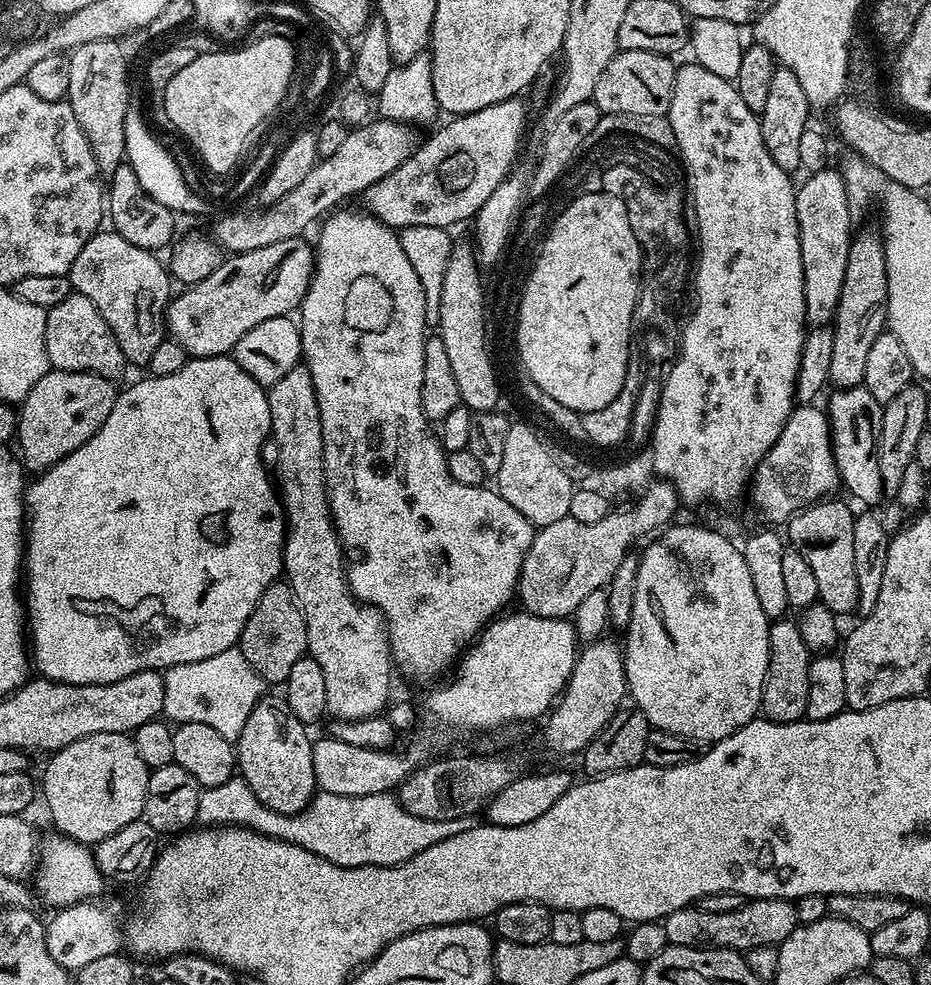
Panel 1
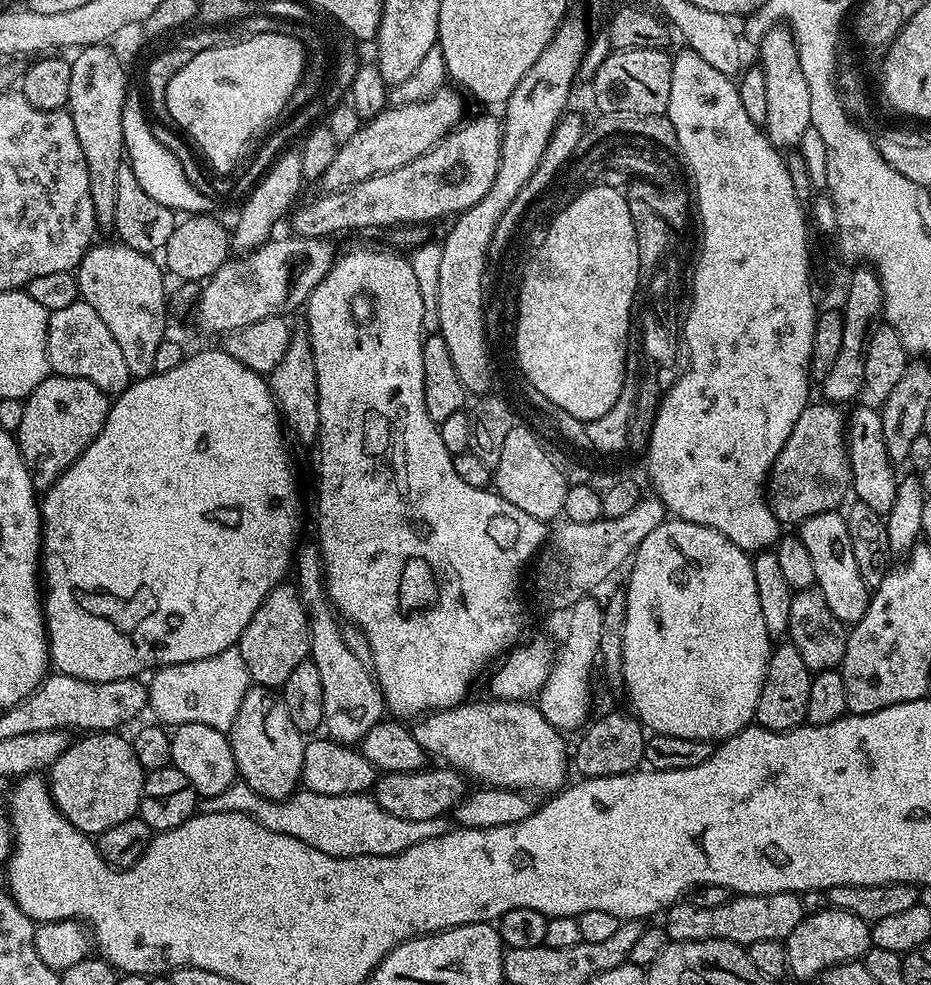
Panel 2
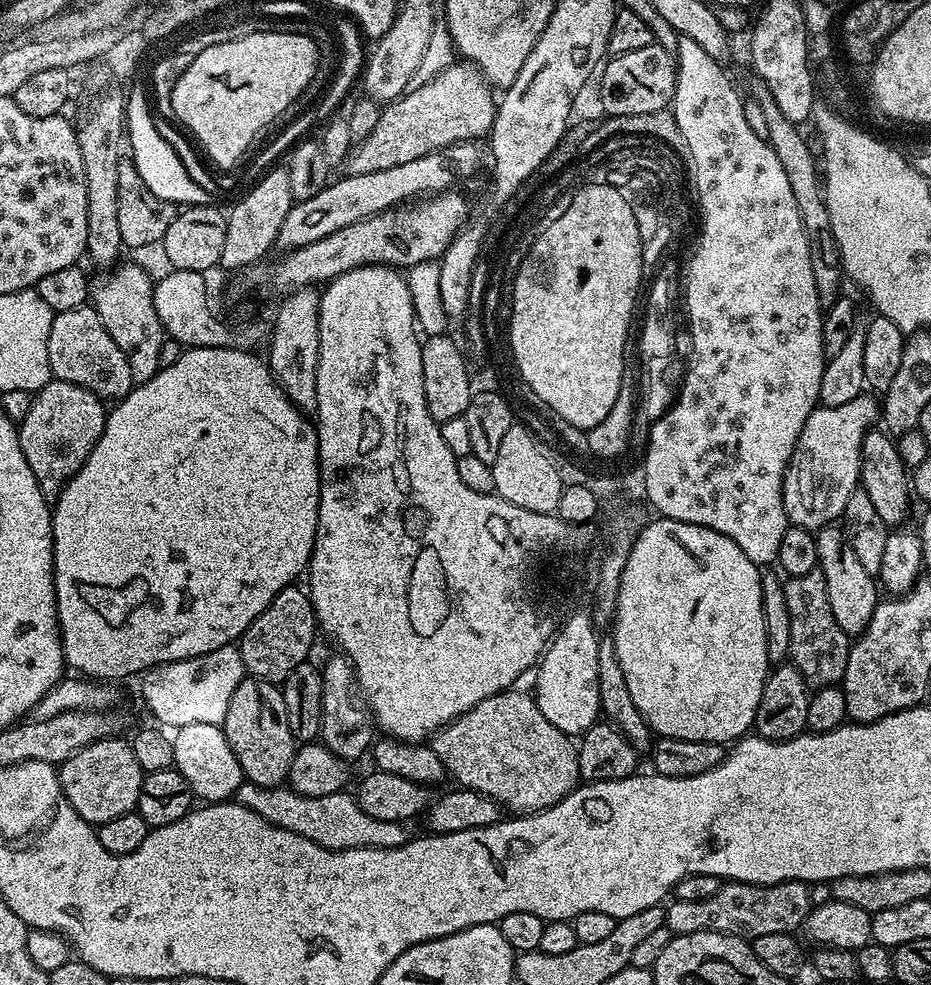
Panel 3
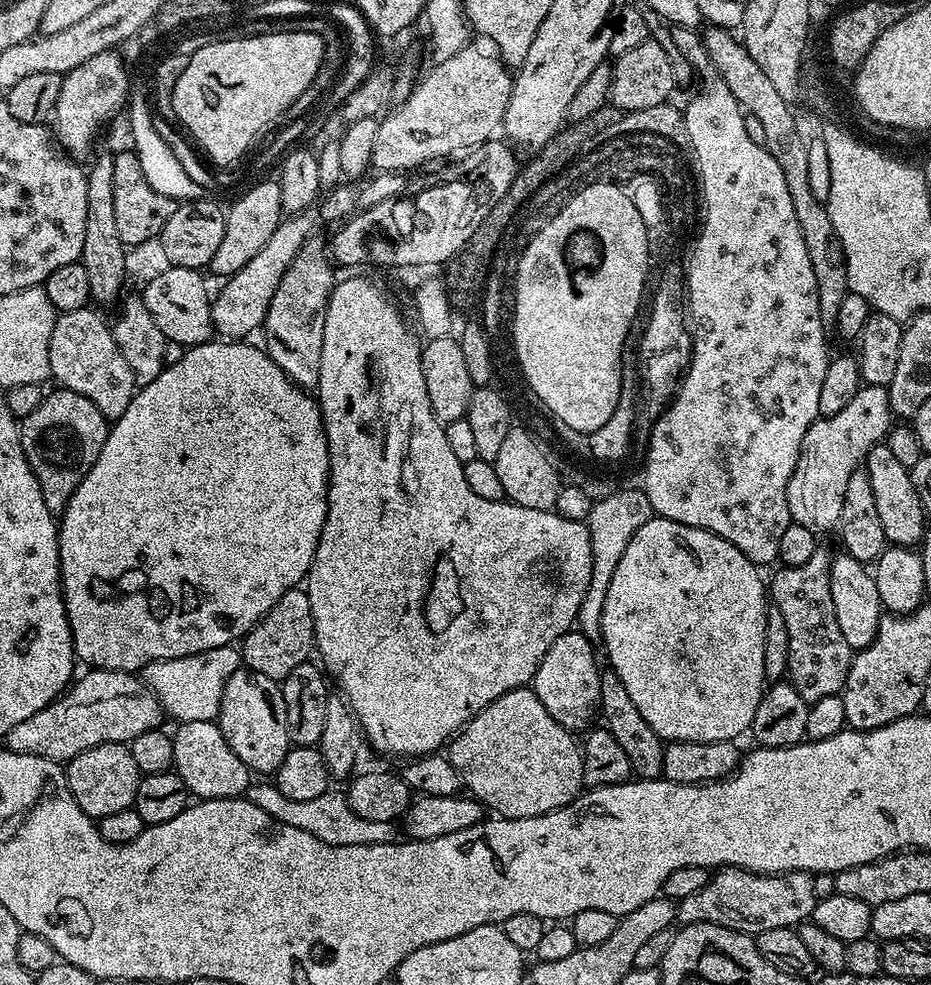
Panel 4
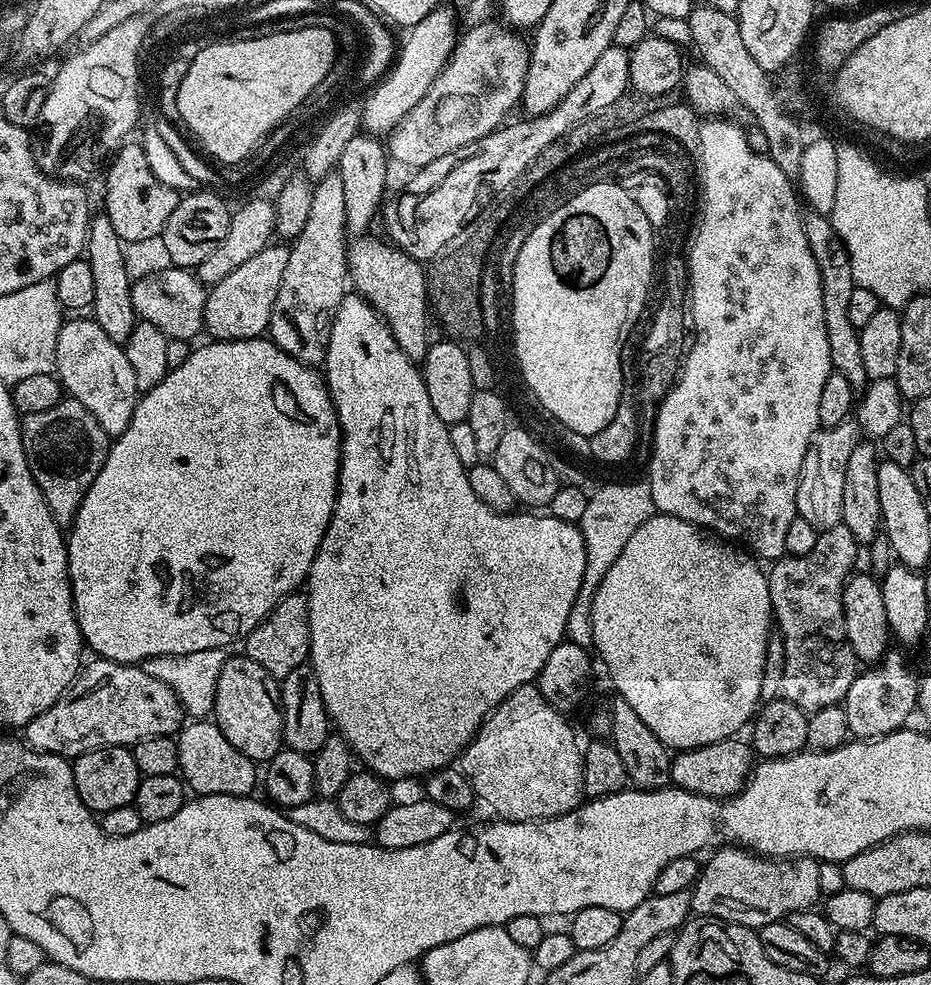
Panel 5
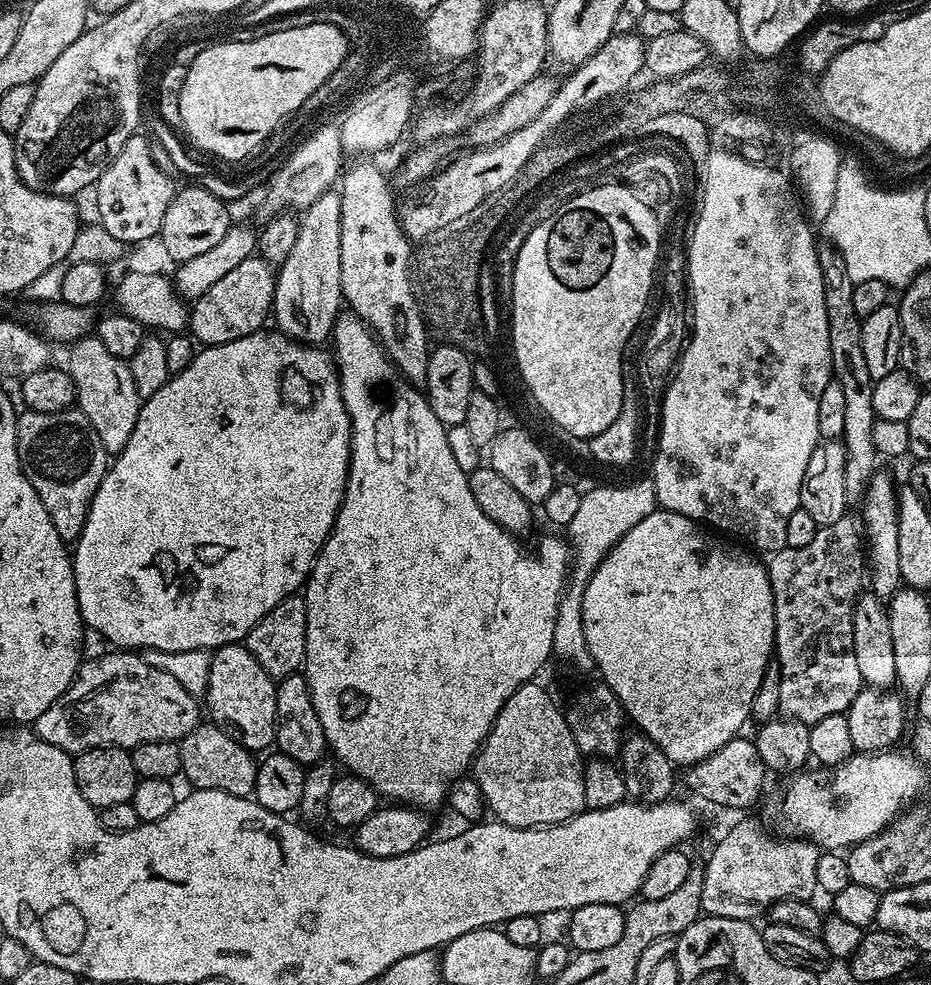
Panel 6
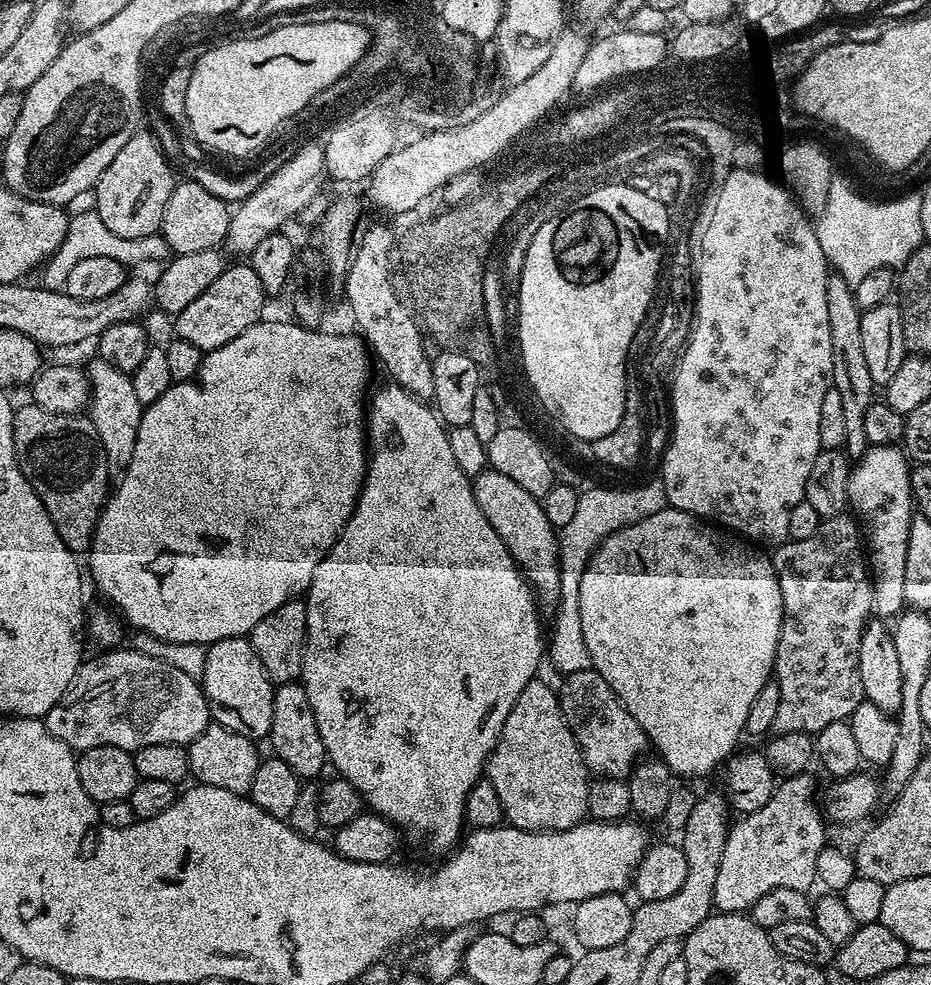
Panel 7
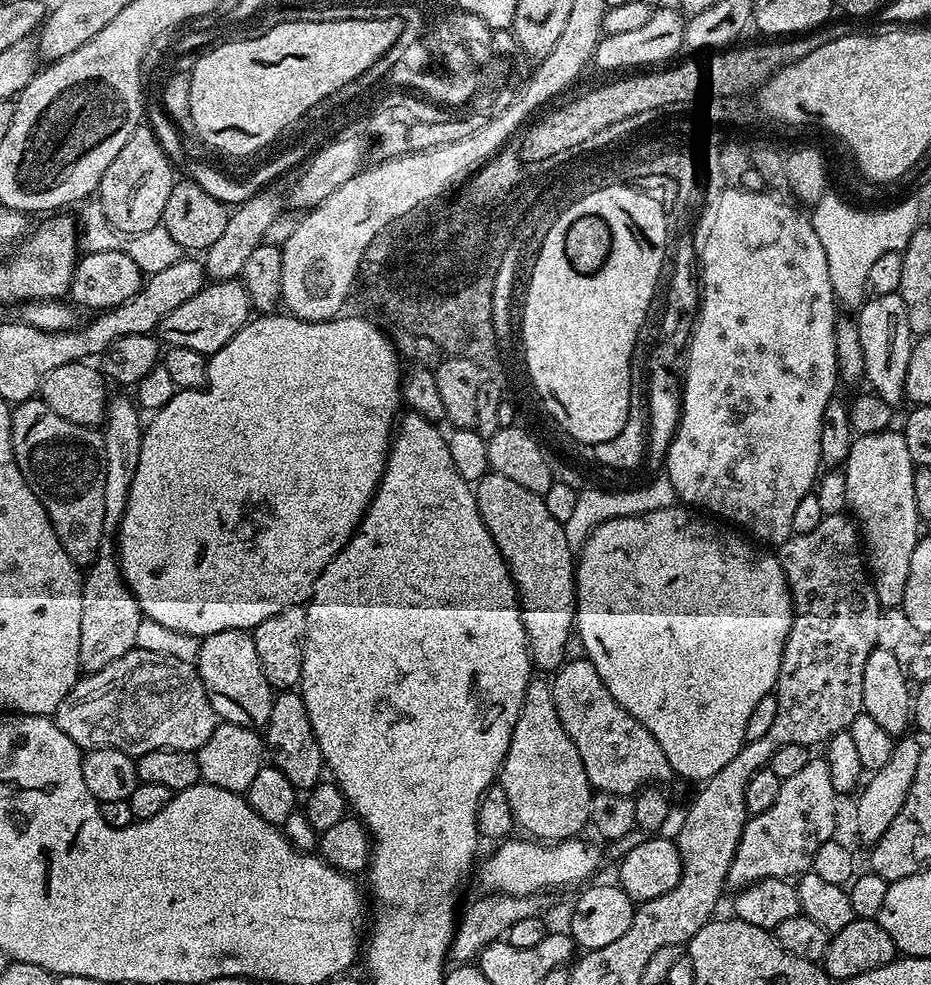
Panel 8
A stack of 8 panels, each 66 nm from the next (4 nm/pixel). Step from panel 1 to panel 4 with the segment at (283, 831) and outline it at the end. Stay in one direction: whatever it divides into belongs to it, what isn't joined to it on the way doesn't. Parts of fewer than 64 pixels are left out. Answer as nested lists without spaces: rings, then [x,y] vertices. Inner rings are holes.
[[[275,783],[260,784],[249,787],[247,799],[256,804],[266,814],[270,814],[278,822],[286,826],[298,826],[298,830],[306,830],[306,834],[314,834],[322,842],[330,846],[366,846],[367,844],[386,844],[393,839],[392,824],[386,822],[369,822],[350,810],[347,795],[343,791],[329,790],[318,794],[318,798],[309,798],[306,802],[298,802],[294,798],[286,798],[282,790],[276,788]]]

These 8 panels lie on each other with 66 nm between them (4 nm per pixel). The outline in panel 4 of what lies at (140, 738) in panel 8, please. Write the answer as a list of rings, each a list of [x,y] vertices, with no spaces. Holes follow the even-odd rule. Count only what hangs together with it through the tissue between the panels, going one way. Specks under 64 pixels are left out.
[[[92,668],[88,670],[88,673],[86,673],[80,681],[79,680],[80,677],[67,689],[67,691],[57,696],[51,704],[48,704],[42,710],[38,710],[38,714],[26,718],[26,722],[18,722],[18,726],[14,726],[9,730],[6,737],[6,747],[10,750],[14,750],[18,754],[34,754],[35,756],[41,756],[47,760],[67,762],[73,760],[78,754],[82,754],[82,750],[90,750],[94,746],[102,746],[103,744],[128,744],[134,738],[138,738],[138,734],[146,734],[150,730],[161,727],[162,722],[160,722],[160,719],[165,719],[166,713],[164,709],[161,708],[156,695],[149,690],[147,684],[144,683],[139,675],[130,672],[115,672],[114,670],[106,670],[105,668]]]

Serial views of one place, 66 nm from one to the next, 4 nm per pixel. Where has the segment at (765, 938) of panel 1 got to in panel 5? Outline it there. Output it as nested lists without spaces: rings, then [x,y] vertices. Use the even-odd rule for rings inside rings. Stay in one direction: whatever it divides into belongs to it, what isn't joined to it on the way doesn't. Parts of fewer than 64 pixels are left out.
[[[720,846],[711,853],[712,857],[703,861],[700,876],[692,893],[692,910],[697,917],[725,920],[731,924],[741,924],[747,928],[760,929],[779,920],[787,921],[792,912],[802,912],[813,907],[821,899],[818,886],[818,863],[810,856],[799,858],[776,858],[757,856],[755,852],[739,846]]]

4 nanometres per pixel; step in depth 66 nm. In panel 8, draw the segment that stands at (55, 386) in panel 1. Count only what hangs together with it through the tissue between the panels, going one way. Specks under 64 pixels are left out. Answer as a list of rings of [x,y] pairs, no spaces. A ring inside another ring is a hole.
[[[39,398],[23,400],[11,409],[12,414],[12,449],[18,462],[18,470],[22,470],[22,478],[34,490],[38,502],[46,510],[52,523],[54,534],[58,534],[58,542],[62,542],[62,550],[70,554],[70,558],[78,566],[91,565],[100,554],[100,546],[105,543],[104,519],[106,518],[106,470],[104,469],[104,438],[96,428],[78,426],[74,422],[66,422],[66,418],[58,418],[50,406]]]

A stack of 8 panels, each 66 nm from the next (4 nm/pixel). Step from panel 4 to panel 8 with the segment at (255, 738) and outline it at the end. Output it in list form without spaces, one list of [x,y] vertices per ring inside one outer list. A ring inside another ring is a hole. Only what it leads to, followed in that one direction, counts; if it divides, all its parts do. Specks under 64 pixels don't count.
[[[222,630],[218,634],[210,634],[200,641],[200,649],[194,661],[196,672],[204,688],[208,691],[210,702],[214,706],[217,717],[225,724],[237,724],[257,730],[263,729],[270,718],[270,710],[274,699],[274,690],[270,682],[266,682],[266,674],[262,674],[262,662],[258,662],[258,650],[254,650],[254,638],[251,631]]]

